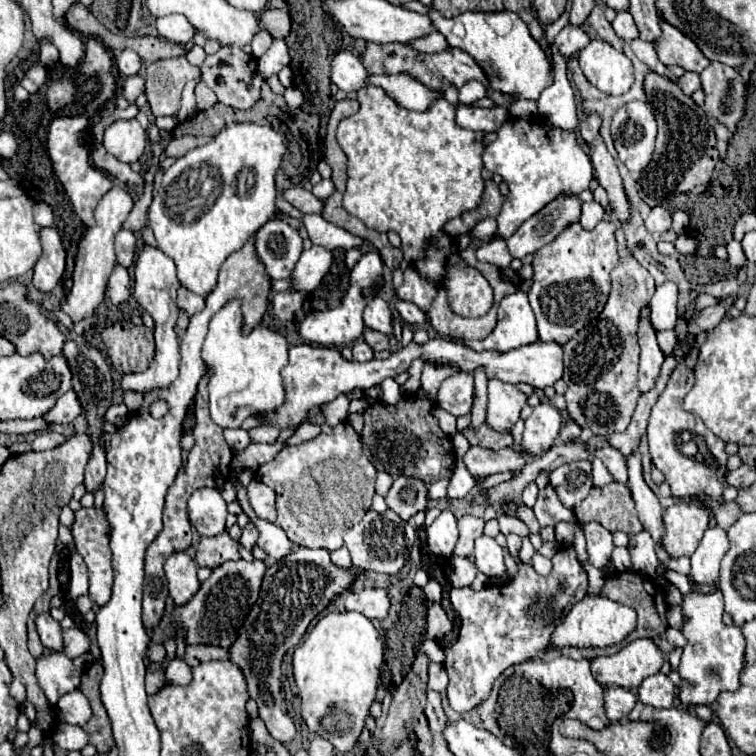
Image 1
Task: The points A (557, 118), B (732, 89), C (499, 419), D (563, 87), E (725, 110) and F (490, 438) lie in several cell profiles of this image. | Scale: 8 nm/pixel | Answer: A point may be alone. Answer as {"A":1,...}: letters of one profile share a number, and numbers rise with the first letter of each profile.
{"A":1,"B":2,"C":3,"D":1,"E":2,"F":4}

